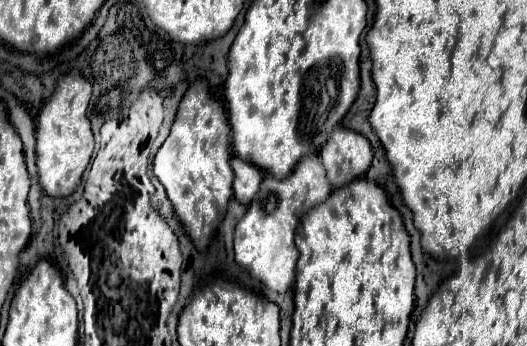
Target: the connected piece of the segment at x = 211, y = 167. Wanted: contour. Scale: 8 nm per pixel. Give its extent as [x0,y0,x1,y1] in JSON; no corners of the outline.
[154,80,234,252]

